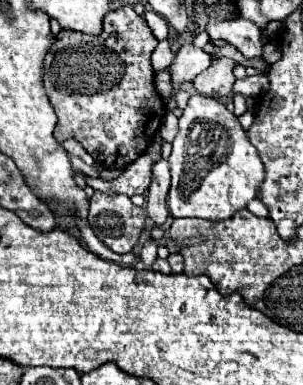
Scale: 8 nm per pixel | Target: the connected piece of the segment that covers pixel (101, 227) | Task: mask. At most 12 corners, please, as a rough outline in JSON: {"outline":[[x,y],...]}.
{"outline":[[96,191],[88,223],[116,253],[134,249],[144,209]]}

